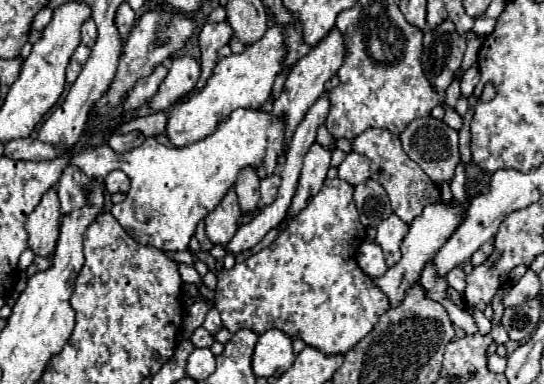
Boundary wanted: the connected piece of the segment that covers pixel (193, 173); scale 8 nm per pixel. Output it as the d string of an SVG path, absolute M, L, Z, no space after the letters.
M235 109L227 119L219 121L217 129L211 135L187 147L165 147L157 143L153 137L149 137L141 147L135 147L127 153L117 153L109 145L97 145L97 147L81 147L77 151L71 149L67 155L69 155L69 163L79 167L89 179L101 179L113 169L121 169L129 177L131 189L125 201L113 205L111 215L141 245L151 245L155 249L169 253L169 251L187 251L189 241L195 235L197 223L203 221L219 205L219 201L223 201L223 197L235 185L239 169L251 167L259 173L261 179L269 177L271 173L275 173L279 165L277 159L281 157L283 147L285 147L285 115L275 117L273 113L265 113L261 109Z

